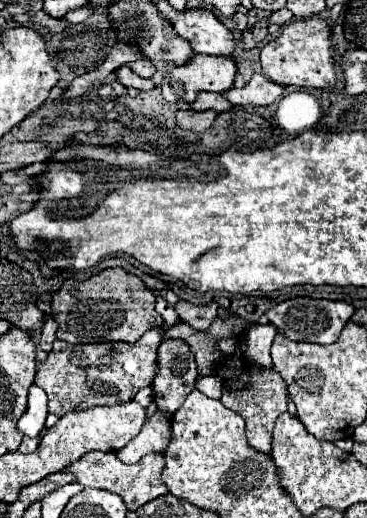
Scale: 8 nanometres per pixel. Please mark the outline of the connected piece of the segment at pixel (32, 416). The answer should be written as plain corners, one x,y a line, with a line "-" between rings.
33,385
29,389
29,405
27,405
27,411
19,419
19,431
23,435
37,437
41,433
41,429
45,427
47,415
49,415
49,411
47,411
47,395
45,395
45,391
41,387

